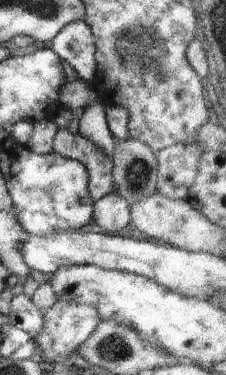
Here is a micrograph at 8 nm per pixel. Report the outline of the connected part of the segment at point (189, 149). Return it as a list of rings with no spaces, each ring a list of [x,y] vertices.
[[[194,144],[173,145],[155,154],[158,162],[157,192],[185,200],[198,172],[201,151]]]

